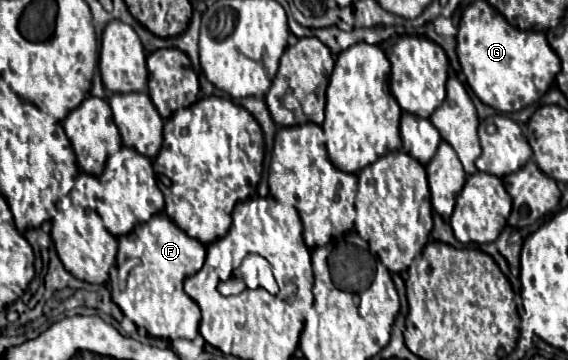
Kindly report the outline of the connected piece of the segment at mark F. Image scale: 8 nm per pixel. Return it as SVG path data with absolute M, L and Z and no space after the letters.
M157 213L151 217L151 221L137 225L131 233L119 237L119 251L117 259L125 257L139 257L141 265L137 265L129 277L127 277L127 289L123 291L113 290L111 292L112 300L123 311L123 314L137 327L143 327L149 335L175 341L175 339L195 339L199 335L199 321L201 321L201 309L199 305L183 291L183 281L187 275L193 275L199 271L199 267L204 264L207 254L207 247L193 237L187 237L167 215Z

